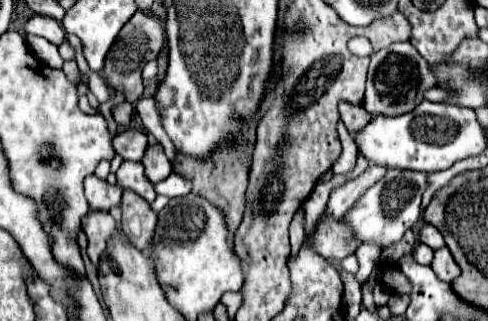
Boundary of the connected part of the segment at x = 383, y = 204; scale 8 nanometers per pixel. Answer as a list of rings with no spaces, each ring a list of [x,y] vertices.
[[[387,170],[387,174],[373,184],[361,200],[343,216],[343,224],[351,226],[353,238],[359,244],[375,244],[385,250],[391,244],[399,242],[421,216],[421,194],[425,190],[425,174],[423,172],[405,172],[405,170]]]

